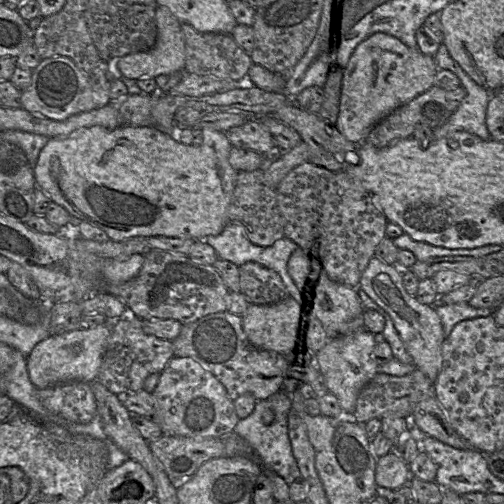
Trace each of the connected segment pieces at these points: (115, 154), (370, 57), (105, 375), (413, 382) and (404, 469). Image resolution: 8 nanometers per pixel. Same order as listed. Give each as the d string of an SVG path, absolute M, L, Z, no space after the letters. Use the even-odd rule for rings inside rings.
M102 126L81 128L66 137L50 138L39 153L37 162L33 167L33 175L38 186L56 204L63 207L74 220L85 220L104 231L110 241L122 242L131 238L148 238L165 236L179 239L200 239L202 237L217 236L221 234L228 224L228 207L237 185L239 172L229 163L231 144L225 133L212 129L202 129L203 142L200 146L184 145L170 135L155 127L120 127L107 129Z
M386 33L371 35L346 67L345 86L336 127L355 144L365 142L371 130L386 116L434 86L438 67L432 56L412 50L398 38Z
M131 315L110 322L111 333L96 379L116 395L144 390L146 377L153 373L160 374L174 356L172 342L147 335L138 318Z
M418 369L405 376L392 376L378 372L359 393L351 418L359 424L388 415L410 418L414 407L422 400L434 397L434 394L434 384Z
M394 451L378 457L375 465L375 482L379 487L397 490L409 483L408 465Z

